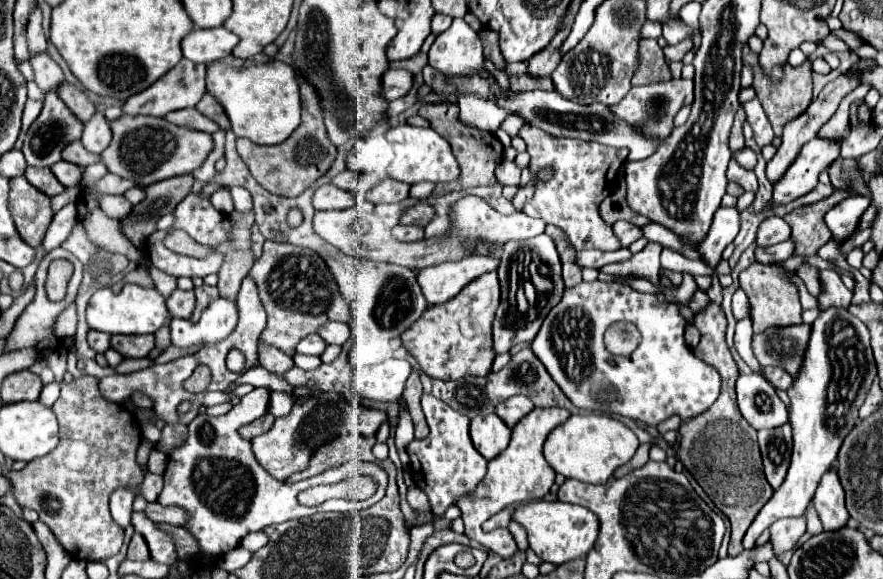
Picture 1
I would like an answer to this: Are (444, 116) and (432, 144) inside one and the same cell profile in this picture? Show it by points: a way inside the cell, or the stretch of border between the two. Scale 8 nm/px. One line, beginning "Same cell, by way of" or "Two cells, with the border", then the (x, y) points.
Two cells, with the border (430, 128), (434, 129), (443, 139), (449, 142), (453, 155), (460, 167), (460, 176), (456, 181), (436, 184)

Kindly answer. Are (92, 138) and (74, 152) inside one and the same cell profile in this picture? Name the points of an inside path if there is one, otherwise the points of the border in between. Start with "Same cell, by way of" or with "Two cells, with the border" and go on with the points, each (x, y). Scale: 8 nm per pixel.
Two cells, with the border (80, 140), (83, 144), (83, 147), (85, 147), (85, 149), (87, 149), (89, 153), (94, 153), (95, 155), (101, 156)

